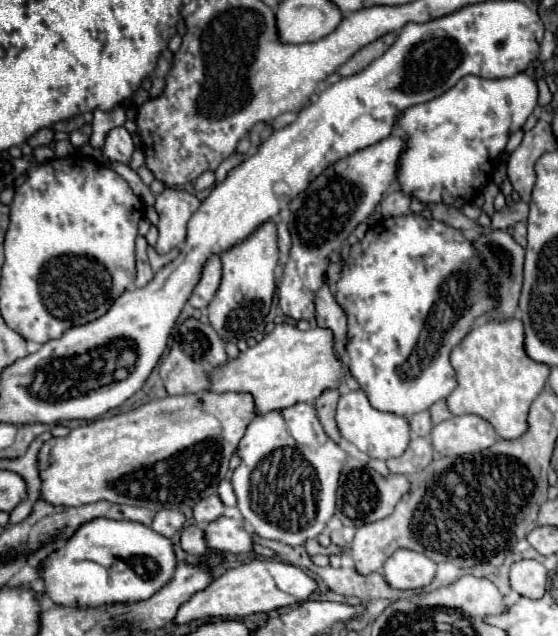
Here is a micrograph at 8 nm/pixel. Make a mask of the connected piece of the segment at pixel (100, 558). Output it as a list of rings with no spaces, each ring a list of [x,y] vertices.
[[[97,518],[87,522],[77,530],[77,534],[55,554],[51,554],[43,564],[43,580],[47,588],[47,596],[57,604],[69,606],[99,606],[99,604],[115,604],[115,602],[141,602],[157,594],[167,582],[171,582],[177,566],[177,556],[173,542],[143,526],[139,522]]]

